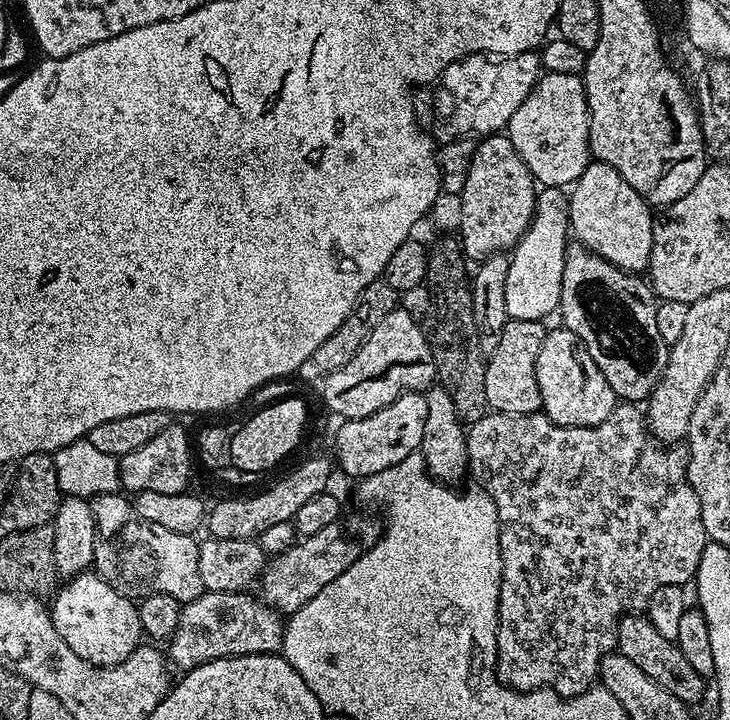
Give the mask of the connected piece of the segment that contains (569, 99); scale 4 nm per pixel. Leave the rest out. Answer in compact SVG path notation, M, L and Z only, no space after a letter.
M544 72L534 90L514 110L506 129L514 150L526 162L533 180L546 188L563 188L576 183L593 159L590 150L590 118L584 81L574 74Z

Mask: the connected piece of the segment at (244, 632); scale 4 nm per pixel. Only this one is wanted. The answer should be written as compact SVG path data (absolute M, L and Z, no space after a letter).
M205 590L201 596L183 605L178 626L166 644L171 667L187 670L218 658L279 653L284 646L285 621L281 613L265 604L263 599L248 595L252 594Z

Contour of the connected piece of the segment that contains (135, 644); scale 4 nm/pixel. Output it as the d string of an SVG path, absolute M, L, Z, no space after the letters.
M92 570L71 577L65 584L68 585L51 597L50 611L58 634L62 634L62 642L66 642L78 658L100 668L109 668L122 663L134 649L140 647L140 609L129 597L111 588Z

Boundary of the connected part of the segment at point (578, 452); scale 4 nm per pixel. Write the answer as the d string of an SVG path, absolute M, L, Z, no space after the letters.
M632 402L617 403L616 409L612 411L610 418L606 418L606 422L598 422L598 426L590 426L589 428L562 426L561 424L556 424L549 416L543 415L540 412L535 412L529 416L515 416L514 414L489 410L482 418L471 421L470 427L467 429L468 463L471 471L473 473L476 471L476 476L480 479L479 487L494 502L494 506L498 510L498 518L500 519L502 582L500 583L500 601L498 602L498 630L496 631L496 676L501 684L505 684L507 688L512 688L516 692L533 692L539 688L548 688L550 691L557 692L565 698L569 696L581 696L587 688L593 687L597 683L600 674L600 660L616 648L616 635L618 634L620 619L629 614L643 613L648 607L650 594L654 594L654 590L658 590L662 586L670 586L671 584L681 585L687 580L693 579L698 570L698 562L702 562L702 550L706 550L706 546L710 541L706 534L706 526L702 526L702 506L698 506L698 496L694 494L694 490L688 481L687 447L669 446L659 443L648 427L645 413L641 409L639 412L636 408L639 407Z

